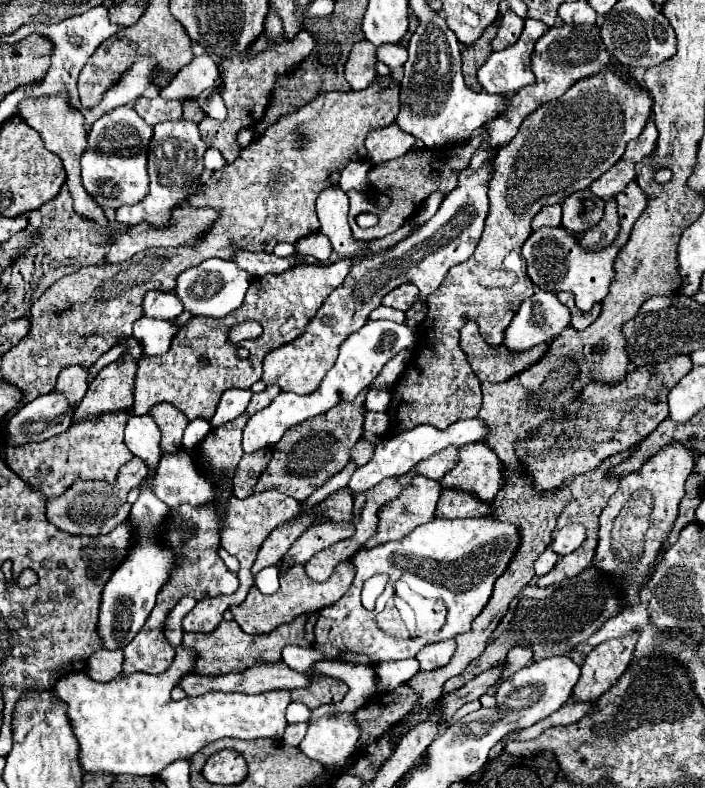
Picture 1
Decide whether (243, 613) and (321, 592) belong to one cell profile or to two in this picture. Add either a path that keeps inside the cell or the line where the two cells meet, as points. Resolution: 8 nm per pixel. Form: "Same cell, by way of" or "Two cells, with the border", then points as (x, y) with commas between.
Same cell, by way of (282, 601)

